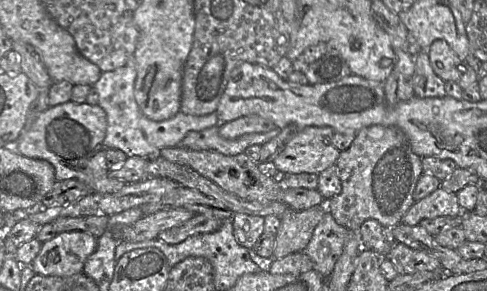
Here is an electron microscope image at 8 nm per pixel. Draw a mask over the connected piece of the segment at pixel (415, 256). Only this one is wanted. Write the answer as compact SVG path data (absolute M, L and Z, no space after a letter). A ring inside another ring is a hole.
M399 242L393 244L386 258L392 262L400 275L442 269L437 258Z

